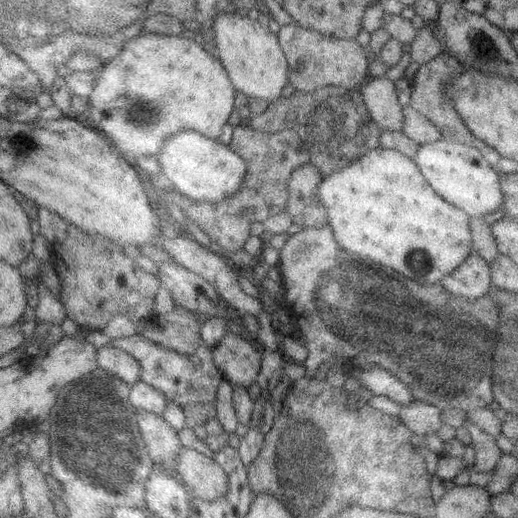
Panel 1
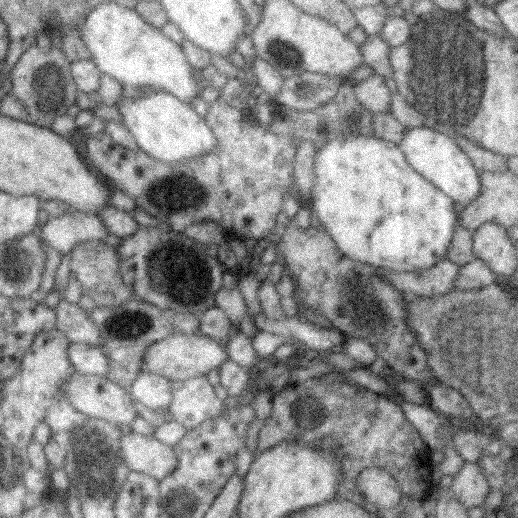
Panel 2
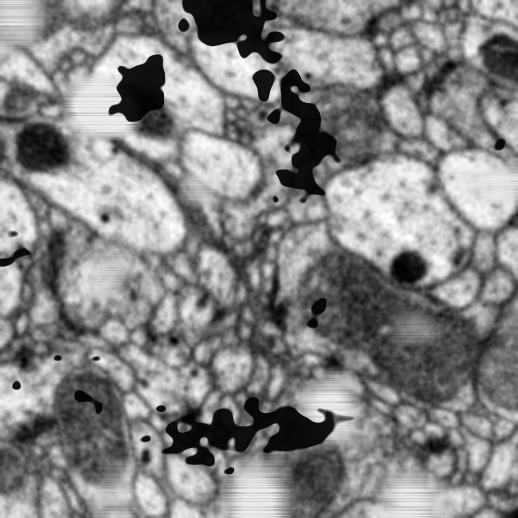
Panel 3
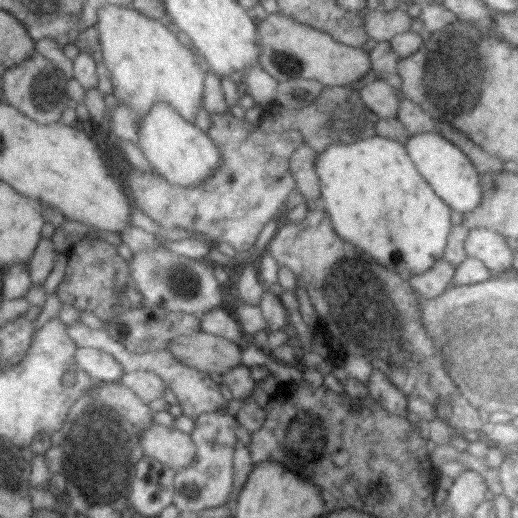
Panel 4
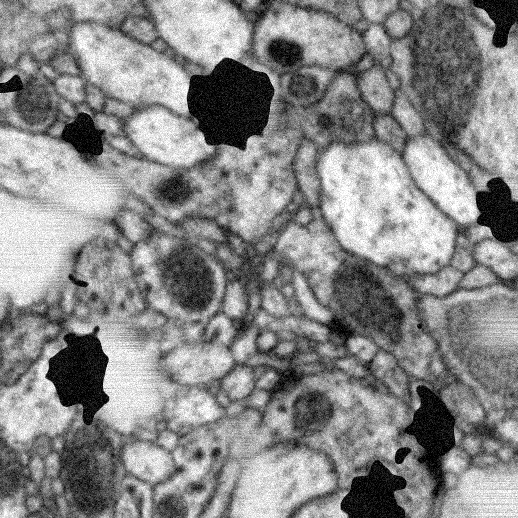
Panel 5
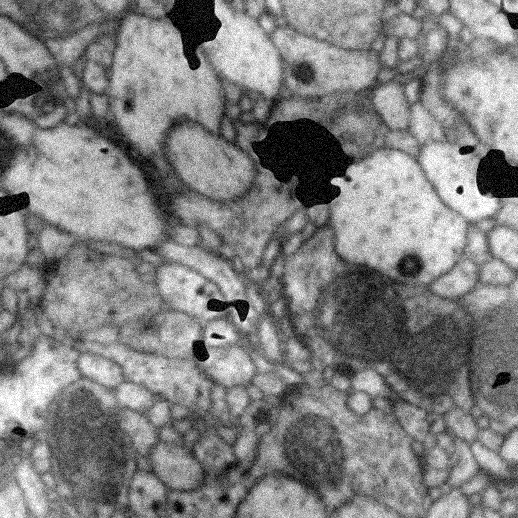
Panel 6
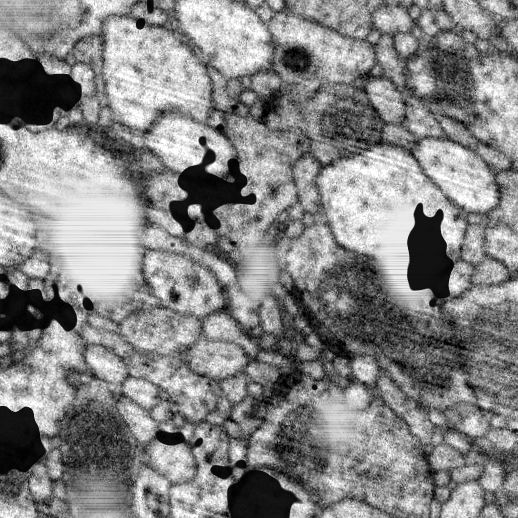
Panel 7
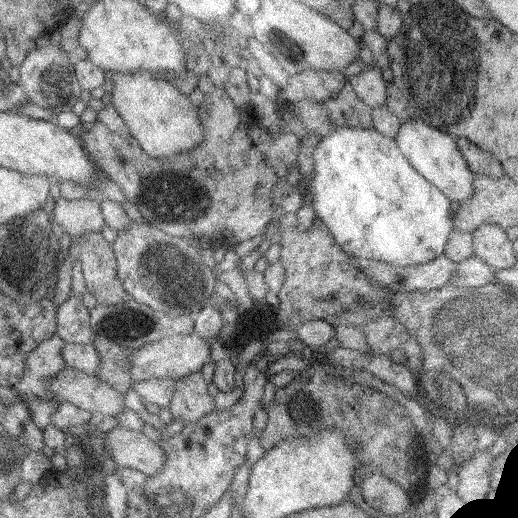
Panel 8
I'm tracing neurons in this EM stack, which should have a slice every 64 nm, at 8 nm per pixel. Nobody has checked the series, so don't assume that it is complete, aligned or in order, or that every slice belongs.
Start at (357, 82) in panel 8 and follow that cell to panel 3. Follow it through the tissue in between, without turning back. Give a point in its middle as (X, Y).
(400, 108)

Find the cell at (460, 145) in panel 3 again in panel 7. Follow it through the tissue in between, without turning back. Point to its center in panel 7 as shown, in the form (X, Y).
(420, 123)

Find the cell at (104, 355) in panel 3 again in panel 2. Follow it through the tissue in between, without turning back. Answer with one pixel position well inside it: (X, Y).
(86, 359)

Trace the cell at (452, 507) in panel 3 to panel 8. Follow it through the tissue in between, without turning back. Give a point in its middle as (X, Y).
(473, 476)

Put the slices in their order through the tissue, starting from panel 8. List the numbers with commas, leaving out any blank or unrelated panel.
8, 2, 5, 4, 7, 6, 1, 3

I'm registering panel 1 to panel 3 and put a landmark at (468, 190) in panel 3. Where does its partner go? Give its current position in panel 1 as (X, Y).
(452, 185)

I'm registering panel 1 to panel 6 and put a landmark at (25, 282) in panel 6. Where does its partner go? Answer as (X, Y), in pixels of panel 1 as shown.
(39, 269)

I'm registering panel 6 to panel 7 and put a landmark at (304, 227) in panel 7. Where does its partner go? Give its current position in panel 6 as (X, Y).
(307, 235)

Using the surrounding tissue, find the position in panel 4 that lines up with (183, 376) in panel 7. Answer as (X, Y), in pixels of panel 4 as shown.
(185, 369)

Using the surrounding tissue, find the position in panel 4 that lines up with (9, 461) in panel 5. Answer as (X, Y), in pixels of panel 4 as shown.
(10, 454)

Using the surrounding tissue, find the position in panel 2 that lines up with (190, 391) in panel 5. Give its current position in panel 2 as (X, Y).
(192, 384)

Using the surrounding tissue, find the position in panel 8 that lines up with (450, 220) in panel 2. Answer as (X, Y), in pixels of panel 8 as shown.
(452, 222)

